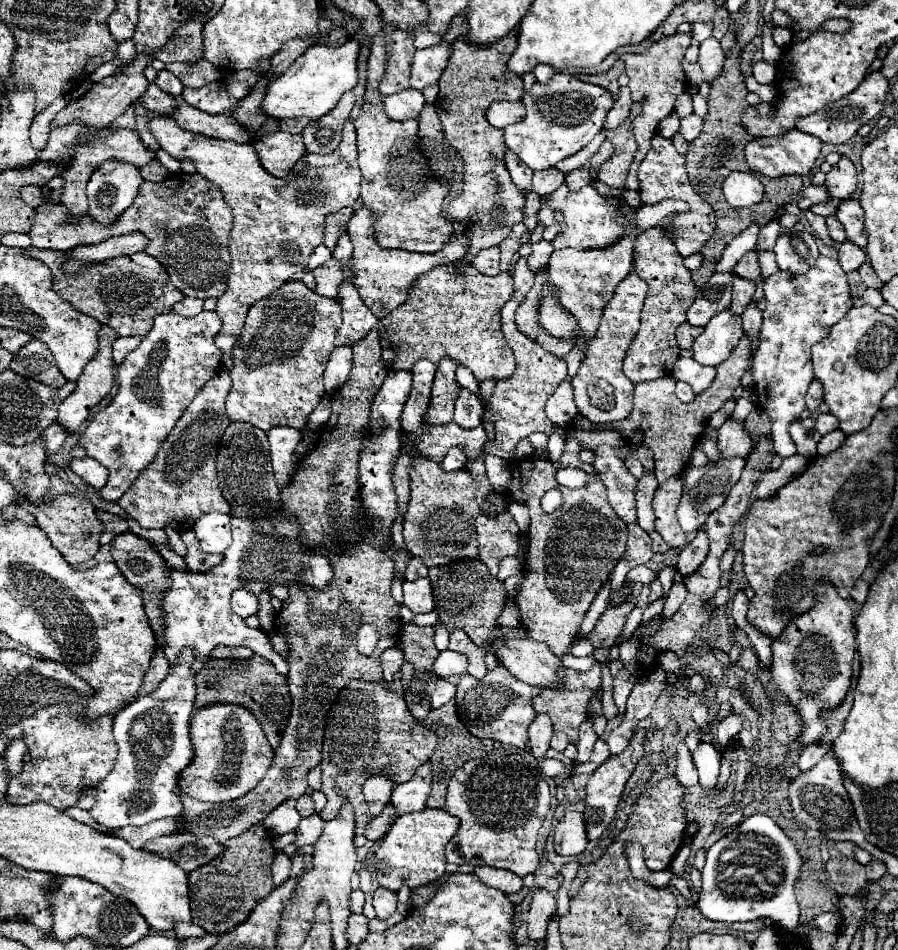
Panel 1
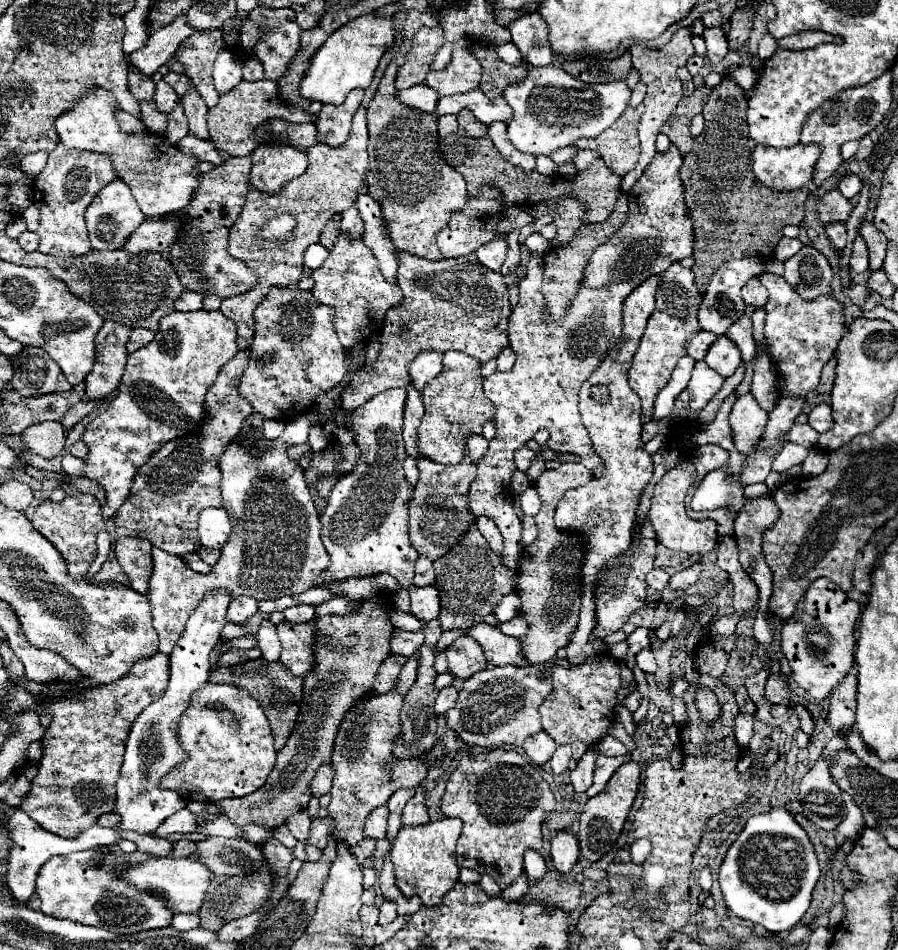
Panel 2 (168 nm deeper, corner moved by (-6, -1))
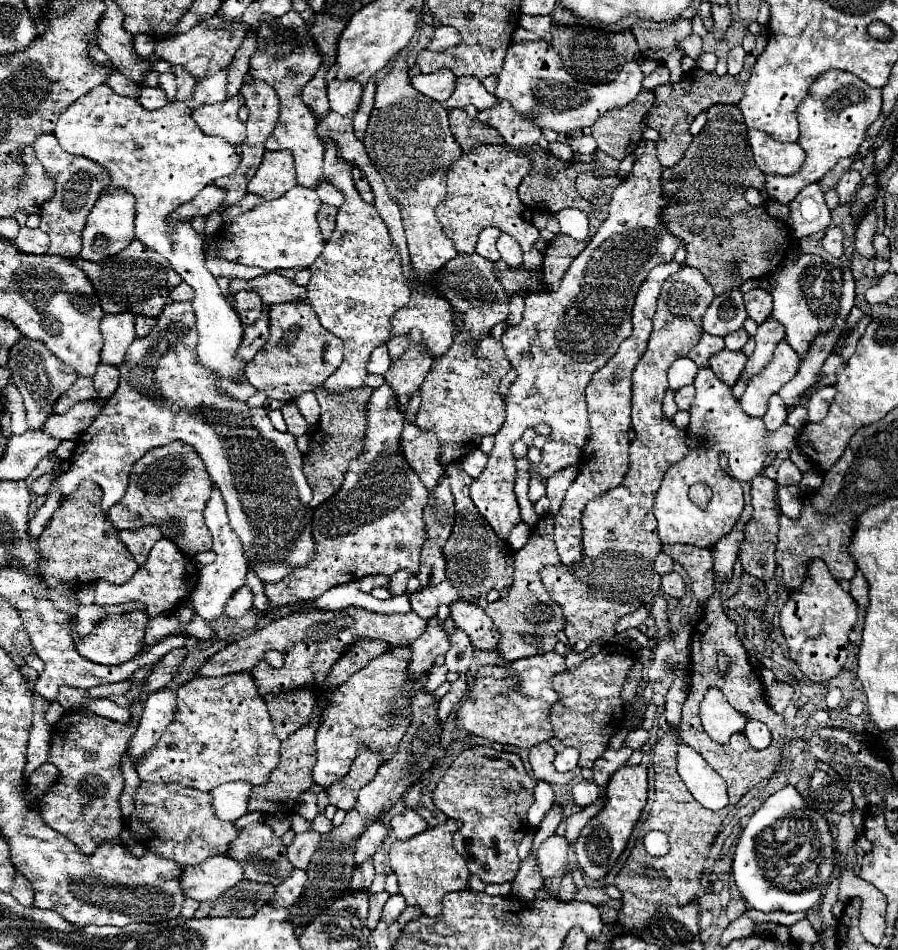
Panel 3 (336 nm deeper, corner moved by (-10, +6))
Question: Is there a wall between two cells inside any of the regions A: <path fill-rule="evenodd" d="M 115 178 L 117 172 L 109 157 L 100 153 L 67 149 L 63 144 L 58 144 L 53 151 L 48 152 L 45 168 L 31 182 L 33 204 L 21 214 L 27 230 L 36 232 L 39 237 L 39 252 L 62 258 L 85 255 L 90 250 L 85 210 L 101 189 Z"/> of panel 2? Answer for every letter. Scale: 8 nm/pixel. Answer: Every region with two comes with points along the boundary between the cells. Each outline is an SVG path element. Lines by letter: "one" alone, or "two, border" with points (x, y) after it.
A: two, border (33, 203), (39, 215), (36, 231)

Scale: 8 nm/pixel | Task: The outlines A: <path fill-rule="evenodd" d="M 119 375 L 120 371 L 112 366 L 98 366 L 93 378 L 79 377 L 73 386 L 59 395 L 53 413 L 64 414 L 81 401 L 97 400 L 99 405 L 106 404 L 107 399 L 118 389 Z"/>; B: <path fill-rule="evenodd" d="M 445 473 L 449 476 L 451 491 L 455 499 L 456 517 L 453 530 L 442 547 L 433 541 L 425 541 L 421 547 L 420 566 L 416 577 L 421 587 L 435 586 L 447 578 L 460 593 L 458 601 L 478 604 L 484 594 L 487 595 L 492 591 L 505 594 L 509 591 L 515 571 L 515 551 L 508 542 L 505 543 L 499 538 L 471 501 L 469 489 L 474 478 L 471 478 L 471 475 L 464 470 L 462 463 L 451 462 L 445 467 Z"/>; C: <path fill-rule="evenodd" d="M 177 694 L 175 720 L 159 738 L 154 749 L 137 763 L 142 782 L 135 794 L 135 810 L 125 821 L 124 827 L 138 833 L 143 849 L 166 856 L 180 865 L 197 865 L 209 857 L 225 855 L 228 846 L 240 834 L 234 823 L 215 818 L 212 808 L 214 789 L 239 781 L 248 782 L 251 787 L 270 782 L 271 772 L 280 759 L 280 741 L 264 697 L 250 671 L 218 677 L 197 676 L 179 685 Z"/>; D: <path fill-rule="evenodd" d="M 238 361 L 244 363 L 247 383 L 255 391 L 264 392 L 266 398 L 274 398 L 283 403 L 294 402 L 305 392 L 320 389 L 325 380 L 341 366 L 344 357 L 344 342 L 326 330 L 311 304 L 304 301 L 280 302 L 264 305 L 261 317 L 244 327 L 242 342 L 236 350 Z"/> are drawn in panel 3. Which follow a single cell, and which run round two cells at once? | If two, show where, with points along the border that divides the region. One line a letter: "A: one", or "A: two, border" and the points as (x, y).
A: two, border (92, 378), (96, 396), (105, 401)
B: two, border (442, 547), (444, 562), (446, 577)
C: two, border (142, 782), (176, 782), (211, 792)
D: two, border (270, 305), (267, 311), (268, 337), (252, 358), (244, 365)

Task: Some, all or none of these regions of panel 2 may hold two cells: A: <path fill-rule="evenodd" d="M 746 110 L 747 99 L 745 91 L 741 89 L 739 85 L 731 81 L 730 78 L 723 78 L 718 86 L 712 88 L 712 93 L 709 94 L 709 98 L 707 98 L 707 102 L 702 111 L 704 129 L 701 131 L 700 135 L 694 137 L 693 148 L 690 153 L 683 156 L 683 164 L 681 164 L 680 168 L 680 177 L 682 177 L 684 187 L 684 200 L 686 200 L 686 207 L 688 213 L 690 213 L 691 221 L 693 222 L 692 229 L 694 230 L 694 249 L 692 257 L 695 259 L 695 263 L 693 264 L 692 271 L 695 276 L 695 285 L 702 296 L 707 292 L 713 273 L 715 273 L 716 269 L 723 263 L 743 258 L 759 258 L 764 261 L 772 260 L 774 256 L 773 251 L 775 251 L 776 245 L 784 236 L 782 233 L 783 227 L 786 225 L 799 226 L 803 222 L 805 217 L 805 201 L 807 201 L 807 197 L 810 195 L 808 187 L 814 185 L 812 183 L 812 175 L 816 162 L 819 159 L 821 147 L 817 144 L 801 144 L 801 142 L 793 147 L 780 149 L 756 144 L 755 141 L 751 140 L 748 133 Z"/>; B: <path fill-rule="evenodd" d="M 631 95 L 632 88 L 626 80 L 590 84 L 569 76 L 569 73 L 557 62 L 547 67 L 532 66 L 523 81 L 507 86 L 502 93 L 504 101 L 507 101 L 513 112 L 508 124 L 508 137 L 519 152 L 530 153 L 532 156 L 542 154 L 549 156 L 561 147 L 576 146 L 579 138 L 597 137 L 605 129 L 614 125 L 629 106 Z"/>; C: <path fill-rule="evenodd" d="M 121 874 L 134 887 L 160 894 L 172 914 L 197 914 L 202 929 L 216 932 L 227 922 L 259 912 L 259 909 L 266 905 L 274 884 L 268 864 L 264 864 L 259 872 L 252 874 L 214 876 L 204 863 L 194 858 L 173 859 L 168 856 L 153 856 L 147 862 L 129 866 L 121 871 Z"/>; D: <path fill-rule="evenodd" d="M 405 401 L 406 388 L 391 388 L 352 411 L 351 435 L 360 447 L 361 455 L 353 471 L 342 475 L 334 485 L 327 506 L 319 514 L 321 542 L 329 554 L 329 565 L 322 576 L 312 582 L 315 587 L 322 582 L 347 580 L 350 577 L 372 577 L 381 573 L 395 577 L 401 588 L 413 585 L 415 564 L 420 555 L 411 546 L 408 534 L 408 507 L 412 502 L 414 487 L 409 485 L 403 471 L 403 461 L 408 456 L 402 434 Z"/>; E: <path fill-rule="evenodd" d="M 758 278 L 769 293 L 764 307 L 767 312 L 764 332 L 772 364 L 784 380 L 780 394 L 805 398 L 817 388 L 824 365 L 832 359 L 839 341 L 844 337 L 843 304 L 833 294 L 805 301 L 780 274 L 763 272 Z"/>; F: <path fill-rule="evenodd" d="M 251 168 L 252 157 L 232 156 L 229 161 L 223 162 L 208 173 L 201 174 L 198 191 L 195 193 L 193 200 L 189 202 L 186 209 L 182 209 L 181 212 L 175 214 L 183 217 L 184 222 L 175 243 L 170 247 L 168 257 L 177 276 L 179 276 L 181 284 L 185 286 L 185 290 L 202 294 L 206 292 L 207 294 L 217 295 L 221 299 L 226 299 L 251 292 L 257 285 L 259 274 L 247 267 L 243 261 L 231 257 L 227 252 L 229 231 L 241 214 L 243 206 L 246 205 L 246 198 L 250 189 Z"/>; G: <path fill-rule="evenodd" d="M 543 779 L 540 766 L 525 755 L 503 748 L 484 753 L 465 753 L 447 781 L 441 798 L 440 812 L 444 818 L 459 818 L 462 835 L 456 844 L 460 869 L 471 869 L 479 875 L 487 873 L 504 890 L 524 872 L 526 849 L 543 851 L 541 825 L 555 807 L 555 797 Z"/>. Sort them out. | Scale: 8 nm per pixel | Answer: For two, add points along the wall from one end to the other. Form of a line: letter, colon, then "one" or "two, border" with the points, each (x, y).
A: two, border (756, 144), (751, 153), (751, 172), (762, 184), (777, 191), (807, 188)
B: one
C: two, border (214, 876), (208, 884), (204, 899), (197, 913)
D: one
E: one
F: one
G: one

